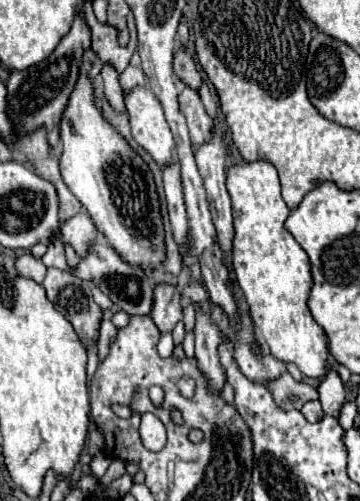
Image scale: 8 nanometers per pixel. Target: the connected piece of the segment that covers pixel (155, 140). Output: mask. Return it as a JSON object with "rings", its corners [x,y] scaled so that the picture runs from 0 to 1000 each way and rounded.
{"rings":[[[372,172],[344,192],[344,208],[372,279],[439,323],[439,331],[472,327],[483,315],[483,275],[428,184],[400,172]]]}

